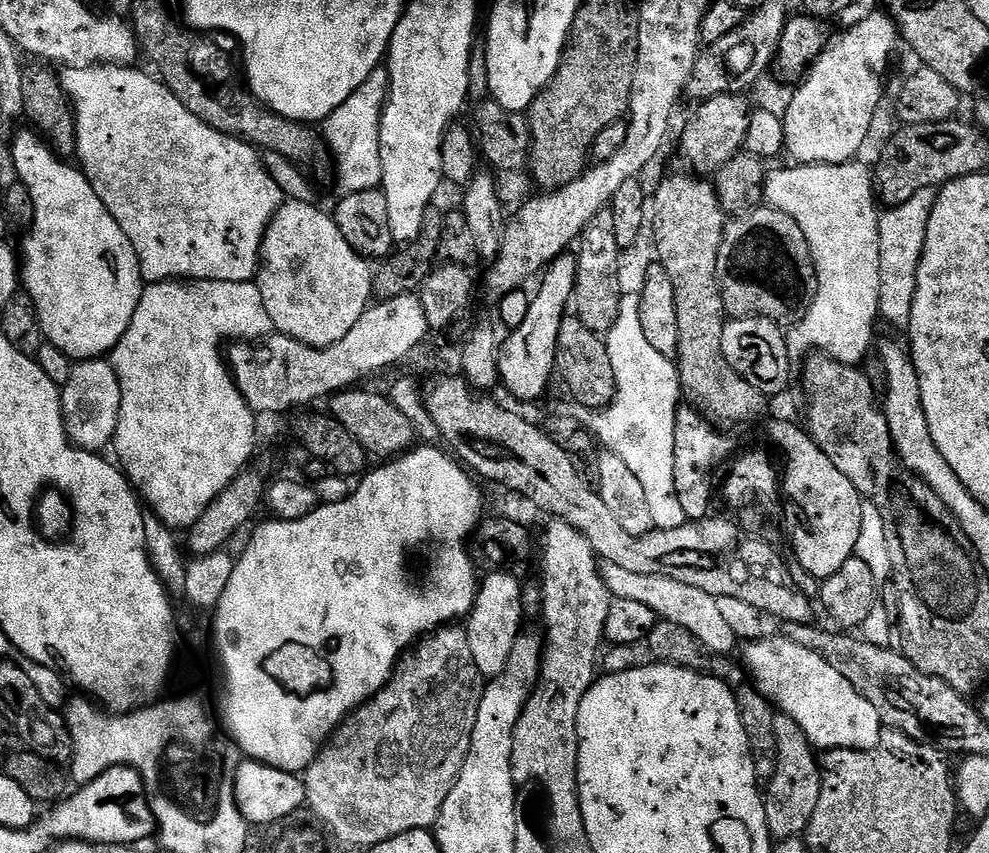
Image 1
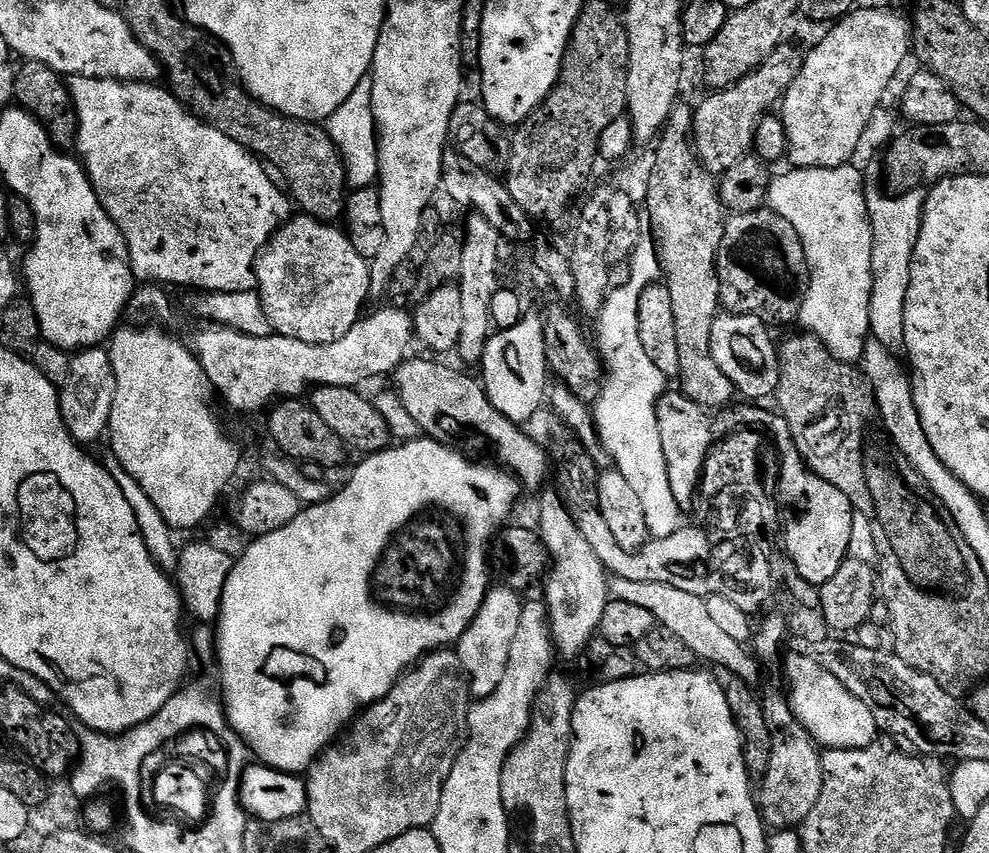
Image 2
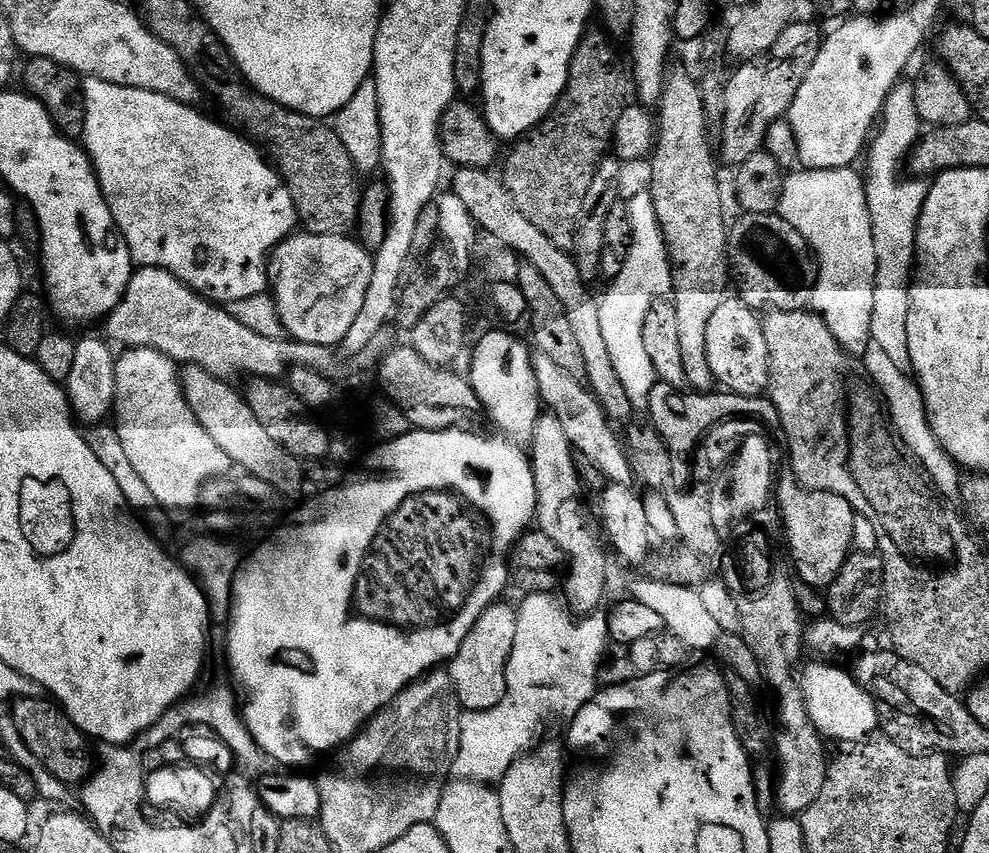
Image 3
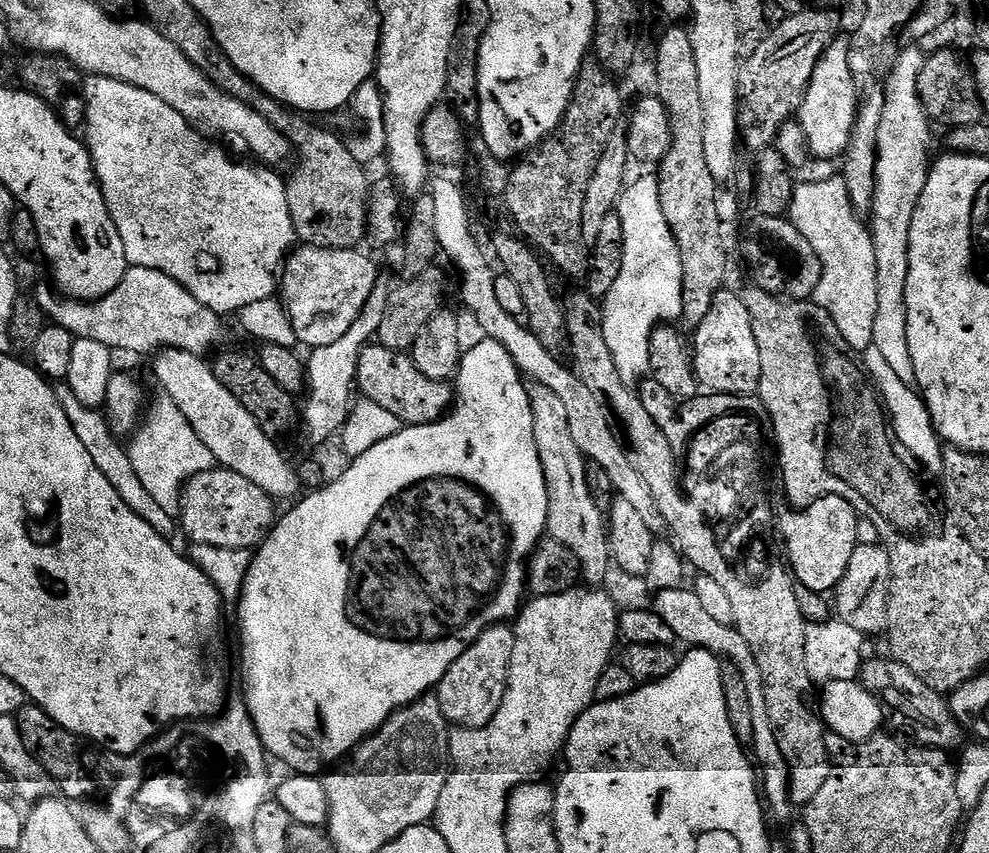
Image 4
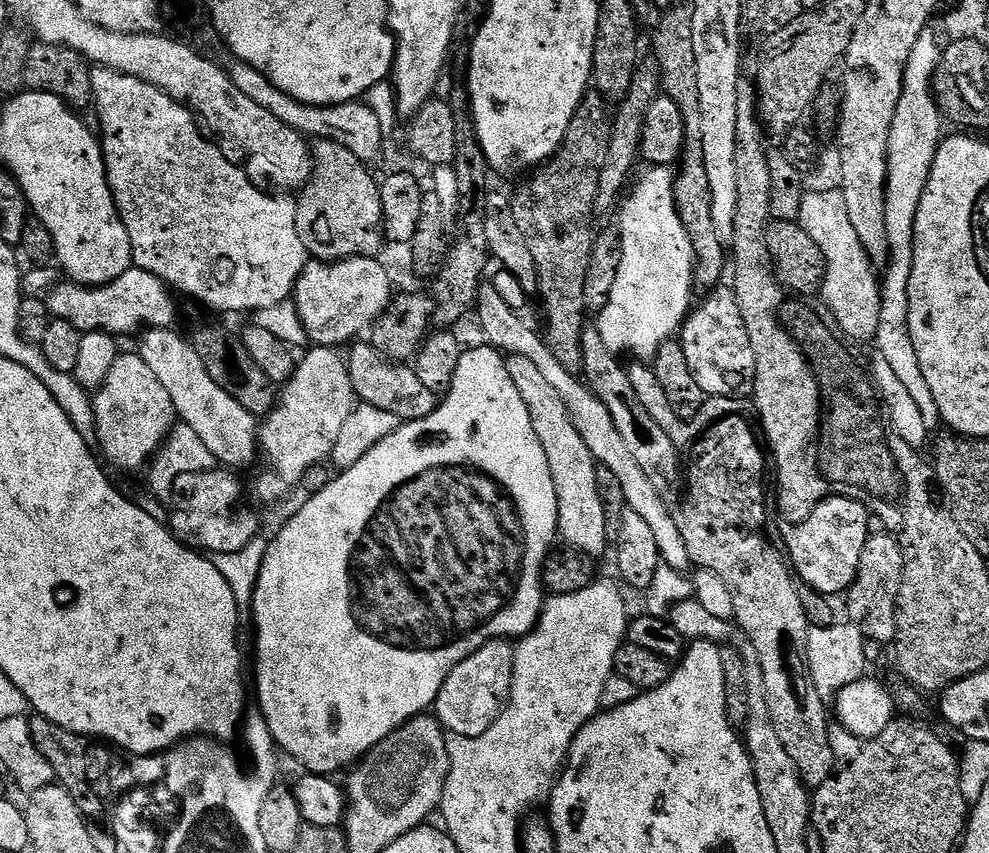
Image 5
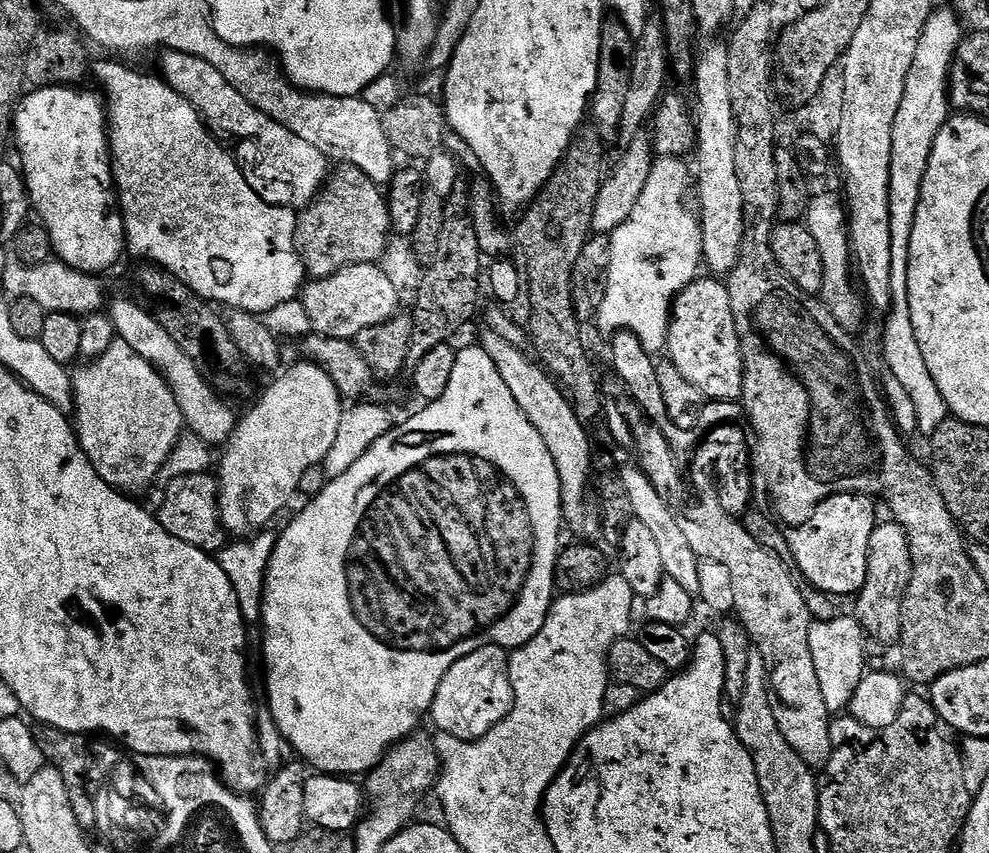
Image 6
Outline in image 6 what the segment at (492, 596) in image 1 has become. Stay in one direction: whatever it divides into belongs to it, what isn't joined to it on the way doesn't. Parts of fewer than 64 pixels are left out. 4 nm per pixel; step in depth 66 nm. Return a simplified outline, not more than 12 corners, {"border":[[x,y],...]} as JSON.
{"border":[[505,649],[466,654],[442,678],[437,733],[480,740],[512,709]]}

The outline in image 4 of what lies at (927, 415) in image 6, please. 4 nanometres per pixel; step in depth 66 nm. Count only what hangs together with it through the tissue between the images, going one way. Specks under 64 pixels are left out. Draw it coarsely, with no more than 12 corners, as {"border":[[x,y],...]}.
{"border":[[925,54],[895,57],[882,86],[870,231],[878,266],[872,342],[915,385],[906,340],[910,222],[933,125]]}

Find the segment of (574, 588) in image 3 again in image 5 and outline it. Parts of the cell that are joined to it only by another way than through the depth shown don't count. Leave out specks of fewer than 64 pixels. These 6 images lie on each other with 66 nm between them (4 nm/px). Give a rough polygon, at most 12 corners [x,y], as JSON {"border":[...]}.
{"border":[[508,356],[558,498],[559,539],[600,558],[597,463],[558,390]]}

